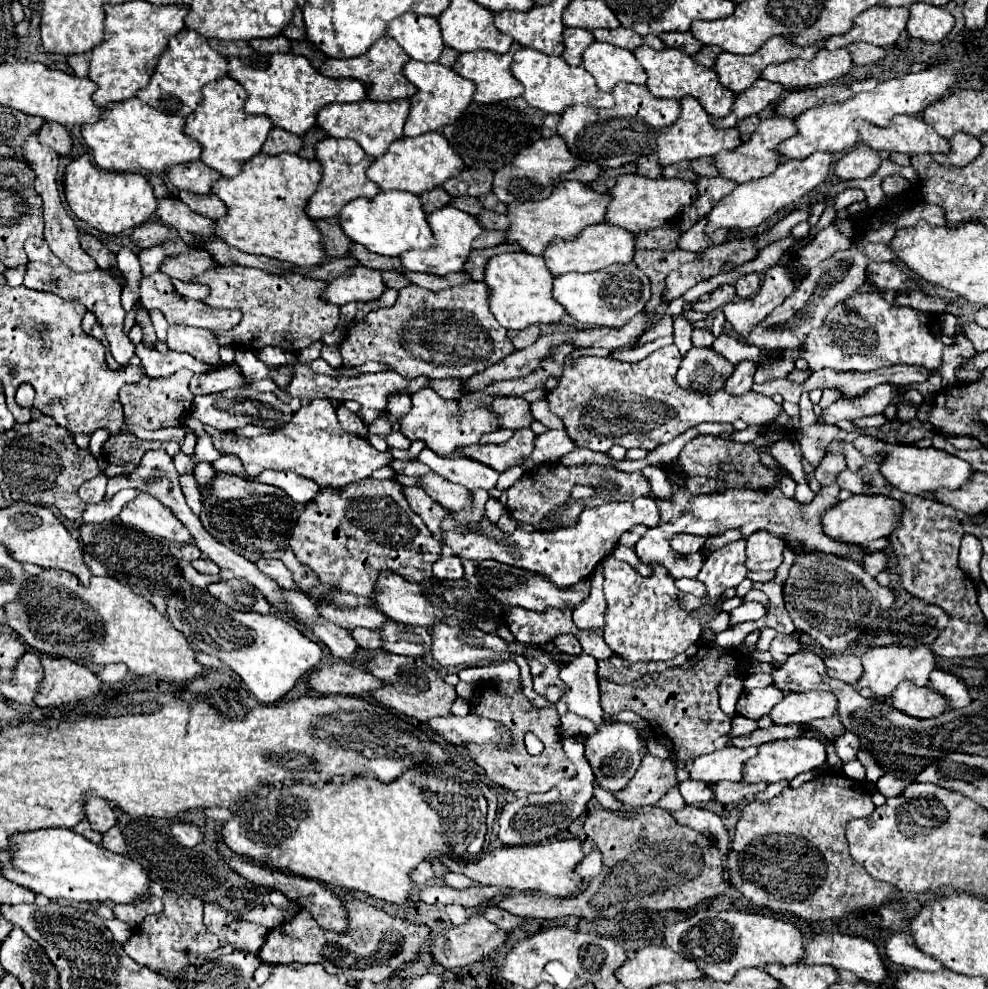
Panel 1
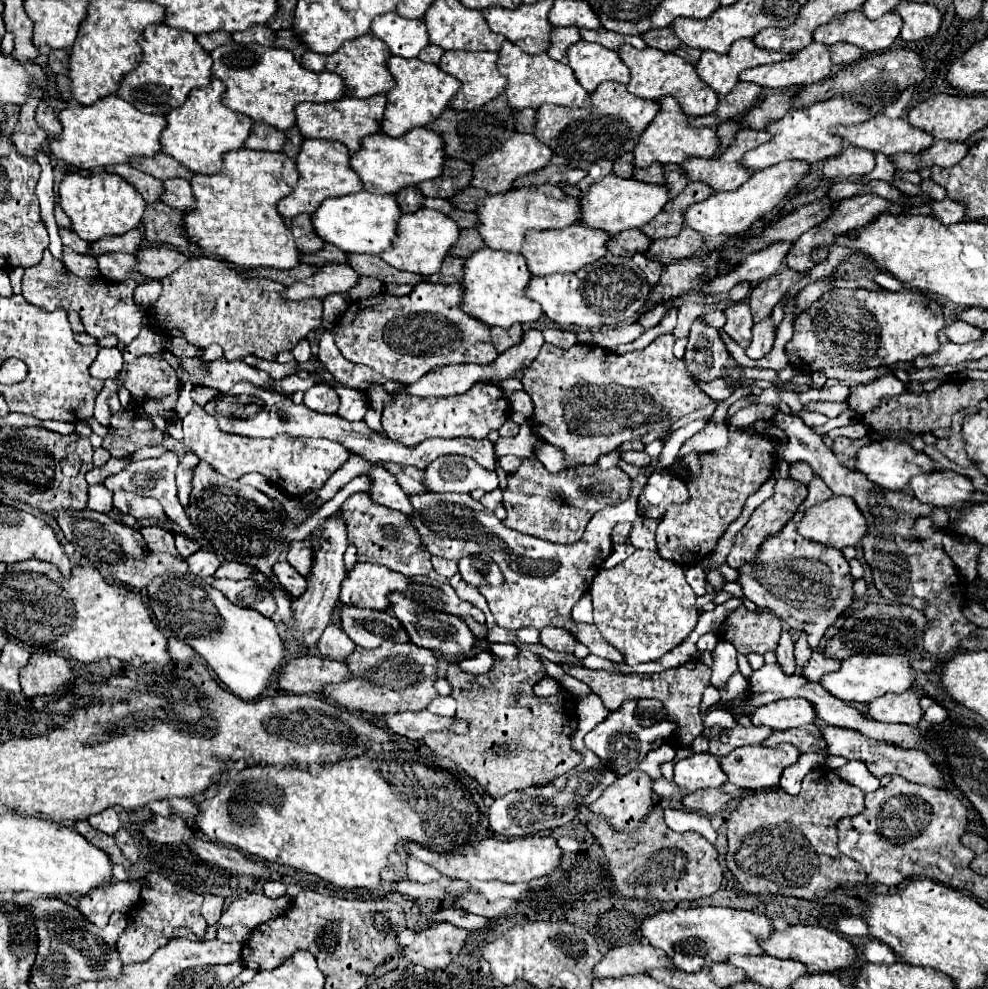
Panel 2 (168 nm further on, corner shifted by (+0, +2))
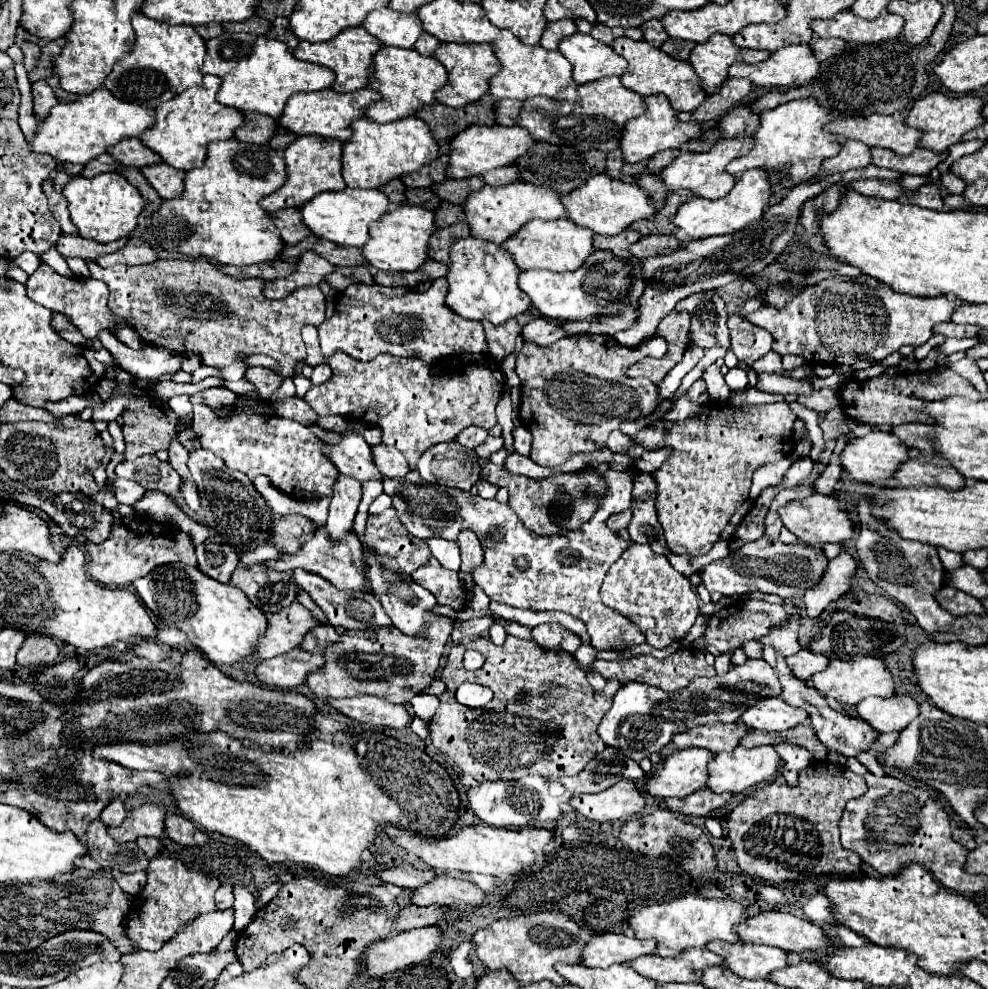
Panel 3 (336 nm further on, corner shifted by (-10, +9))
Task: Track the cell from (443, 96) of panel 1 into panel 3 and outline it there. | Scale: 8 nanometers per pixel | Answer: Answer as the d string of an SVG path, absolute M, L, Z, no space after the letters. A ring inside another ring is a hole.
M381 47L373 55L373 71L369 87L375 89L381 99L367 105L365 117L377 123L391 123L395 119L411 117L423 105L435 101L435 91L447 83L447 71L435 57L423 57L415 49Z

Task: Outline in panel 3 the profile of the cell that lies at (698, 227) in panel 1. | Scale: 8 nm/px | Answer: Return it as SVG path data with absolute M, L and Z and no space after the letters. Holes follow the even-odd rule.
M647 235L629 247L631 255L635 255L637 259L655 257L655 255L675 251L675 249L679 249L679 239L675 235Z

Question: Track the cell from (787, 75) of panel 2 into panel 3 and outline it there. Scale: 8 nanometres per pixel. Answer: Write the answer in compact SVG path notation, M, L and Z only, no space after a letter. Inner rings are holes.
M789 45L771 53L771 59L761 63L735 63L727 69L729 77L745 77L753 87L801 87L809 83L819 71L819 61L811 55L811 47Z

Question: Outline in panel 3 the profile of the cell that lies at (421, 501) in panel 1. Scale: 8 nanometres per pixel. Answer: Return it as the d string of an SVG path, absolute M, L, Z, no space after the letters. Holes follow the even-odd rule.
M355 431L341 433L341 441L331 445L327 441L321 441L321 451L327 455L327 459L339 469L343 475L351 475L359 479L359 483L369 479L381 479L377 467L371 463L371 447L363 439L363 435Z

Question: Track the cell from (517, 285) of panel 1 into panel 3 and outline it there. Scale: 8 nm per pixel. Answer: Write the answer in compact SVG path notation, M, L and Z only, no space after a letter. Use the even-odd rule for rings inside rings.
M473 237L457 239L449 249L449 259L449 273L445 277L449 287L445 305L453 313L475 321L487 319L499 325L505 323L505 319L517 317L531 307L527 295L523 295L517 287L519 269L515 267L515 261L499 245Z

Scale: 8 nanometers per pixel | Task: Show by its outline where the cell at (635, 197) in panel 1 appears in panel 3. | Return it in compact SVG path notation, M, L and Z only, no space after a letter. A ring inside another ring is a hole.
M603 173L593 175L589 181L579 185L567 195L561 195L561 203L567 211L567 217L575 221L579 227L587 227L597 235L619 235L631 223L639 219L647 219L655 213L653 201L647 197L643 189L635 183L625 183L621 179L611 179Z

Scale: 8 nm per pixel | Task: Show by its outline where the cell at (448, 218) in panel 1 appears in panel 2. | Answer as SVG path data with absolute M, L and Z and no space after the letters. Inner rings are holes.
M421 208L413 214L401 216L401 234L397 234L397 242L393 242L393 250L387 250L385 254L381 254L381 258L399 270L431 276L441 270L443 260L449 256L449 250L459 240L459 232L461 228L457 226L457 222L445 216L443 212Z

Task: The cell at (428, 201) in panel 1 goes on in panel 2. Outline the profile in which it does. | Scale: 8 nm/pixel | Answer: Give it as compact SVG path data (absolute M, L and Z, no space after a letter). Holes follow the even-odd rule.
M417 186L413 188L405 188L397 194L397 202L401 202L401 210L403 212L413 212L413 210L419 210L421 204L423 204L425 196L421 194L421 190Z

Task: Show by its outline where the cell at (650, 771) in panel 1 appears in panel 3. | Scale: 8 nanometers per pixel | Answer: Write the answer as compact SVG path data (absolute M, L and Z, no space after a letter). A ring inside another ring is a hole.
M623 779L601 793L575 795L569 799L569 805L575 809L575 813L591 821L605 823L619 821L639 813L645 807L645 797L633 781Z

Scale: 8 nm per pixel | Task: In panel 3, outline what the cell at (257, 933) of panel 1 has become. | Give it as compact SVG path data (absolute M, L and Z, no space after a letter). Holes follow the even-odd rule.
M235 885L235 925L233 929L235 931L241 931L243 927L247 927L247 923L251 923L253 915L255 915L255 897L241 885Z

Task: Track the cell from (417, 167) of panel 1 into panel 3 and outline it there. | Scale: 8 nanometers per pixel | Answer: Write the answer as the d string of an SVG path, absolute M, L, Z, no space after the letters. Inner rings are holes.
M365 117L355 119L351 123L353 135L349 141L343 143L343 179L347 187L361 187L361 189L377 189L385 185L389 179L403 177L411 171L421 169L423 165L431 163L439 155L439 145L431 137L429 127L415 117L397 119L387 125L379 125Z

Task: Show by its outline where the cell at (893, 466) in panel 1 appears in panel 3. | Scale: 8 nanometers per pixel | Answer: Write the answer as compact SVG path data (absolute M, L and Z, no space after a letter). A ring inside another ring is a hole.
M871 431L861 439L853 439L841 451L841 469L861 483L889 481L891 471L907 459L907 447L891 433Z

